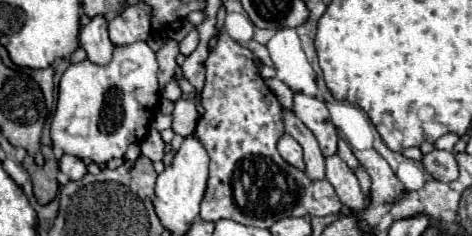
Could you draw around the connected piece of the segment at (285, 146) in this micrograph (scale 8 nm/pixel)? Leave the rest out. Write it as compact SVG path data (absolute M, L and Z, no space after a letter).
M284 135L278 143L278 151L280 155L290 163L294 165L296 169L304 171L304 159L302 159L302 151L300 151L300 145L290 137L290 135Z

